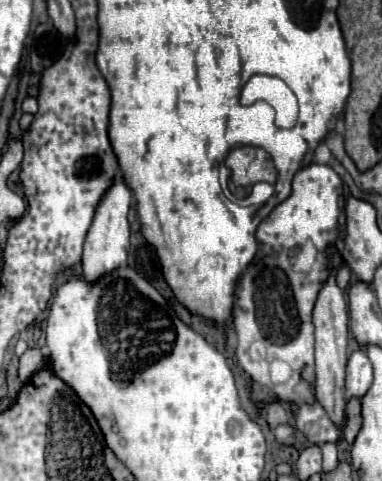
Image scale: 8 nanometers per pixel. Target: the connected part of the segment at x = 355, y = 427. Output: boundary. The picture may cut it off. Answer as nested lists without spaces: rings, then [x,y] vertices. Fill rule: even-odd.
[[[350,399],[346,403],[346,421],[342,425],[342,437],[344,437],[344,441],[348,445],[354,443],[354,439],[356,439],[356,435],[360,431],[360,425],[362,425],[362,421],[360,421],[360,401]]]

